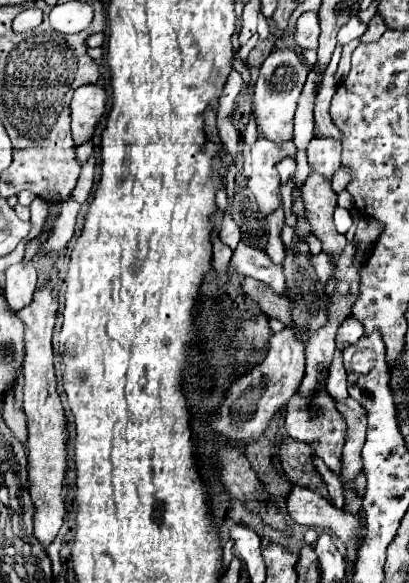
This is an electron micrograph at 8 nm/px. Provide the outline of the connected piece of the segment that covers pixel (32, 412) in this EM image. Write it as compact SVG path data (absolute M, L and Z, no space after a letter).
M46 283L34 293L34 299L28 307L20 309L16 315L24 321L24 413L28 419L28 477L30 477L30 495L36 505L34 515L34 535L44 543L44 549L56 537L62 517L64 517L64 503L60 499L64 469L66 469L66 429L64 429L64 409L56 391L56 377L54 377L54 351L52 351L52 329L56 323L58 301L52 295L52 287Z

